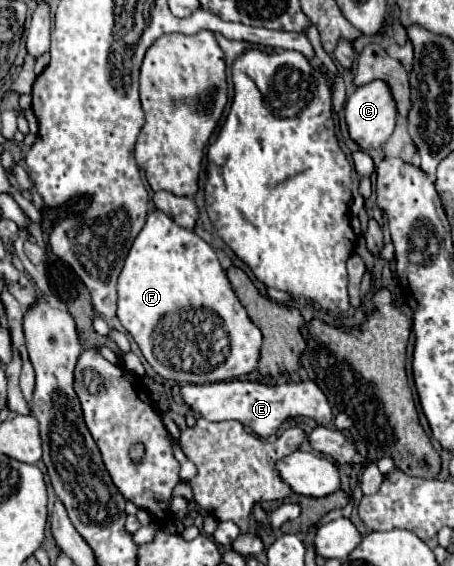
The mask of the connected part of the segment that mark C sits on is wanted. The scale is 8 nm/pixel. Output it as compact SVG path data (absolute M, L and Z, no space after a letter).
M374 80L366 86L356 88L356 92L352 96L348 96L348 100L344 104L344 118L346 118L350 138L360 148L364 148L364 150L380 148L390 138L394 124L396 124L396 104L390 96L388 84L382 80Z

